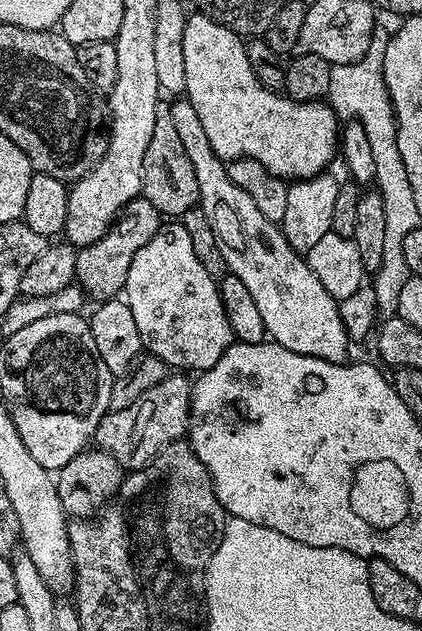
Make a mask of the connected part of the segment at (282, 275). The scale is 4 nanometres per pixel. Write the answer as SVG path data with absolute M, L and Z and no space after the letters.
M188 99L178 101L181 102L177 106L174 104L171 112L177 124L179 139L183 139L187 159L191 159L191 167L195 167L195 179L199 179L199 195L201 196L199 207L207 223L211 223L211 231L215 231L219 251L223 251L226 270L232 276L243 279L247 291L251 291L251 295L255 298L266 334L276 344L287 347L287 351L295 351L299 355L308 357L322 357L325 361L344 362L348 358L345 356L349 353L351 342L341 318L339 302L331 295L327 295L323 283L315 279L315 271L311 271L308 260L293 250L280 228L274 222L263 219L263 214L259 212L259 207L255 207L251 195L247 195L245 191L235 187L235 183L231 183L225 170L226 162L217 157L211 143L207 143L207 134L203 132L203 122L199 119L195 107Z

